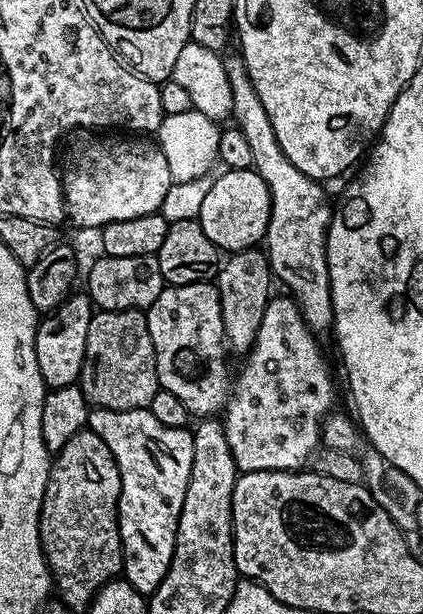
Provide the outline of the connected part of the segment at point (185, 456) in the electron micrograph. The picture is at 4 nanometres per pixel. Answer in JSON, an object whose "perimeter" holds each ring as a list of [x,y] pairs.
{"perimeter":[[[95,407],[90,412],[89,430],[98,434],[112,449],[112,457],[120,469],[120,497],[118,498],[118,528],[122,542],[122,575],[141,595],[153,595],[154,590],[164,581],[172,553],[176,545],[176,529],[180,521],[180,509],[184,505],[184,493],[188,489],[188,477],[192,473],[194,432],[186,427],[160,425],[149,409],[113,411]]]}

